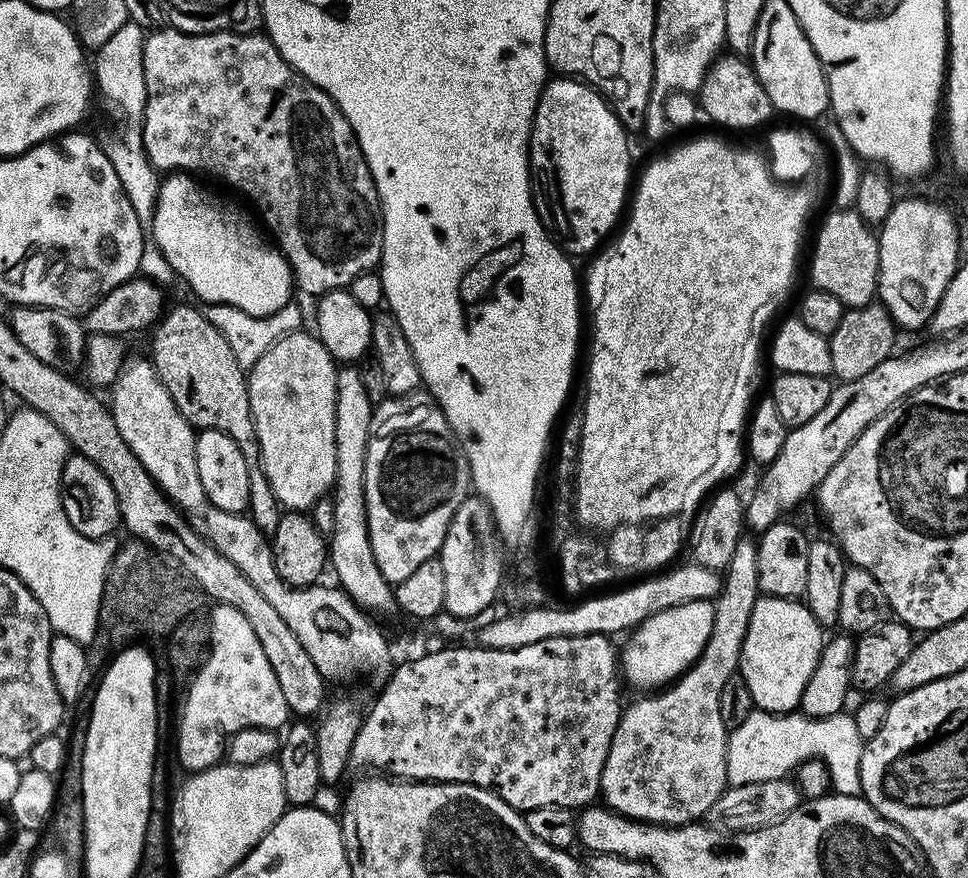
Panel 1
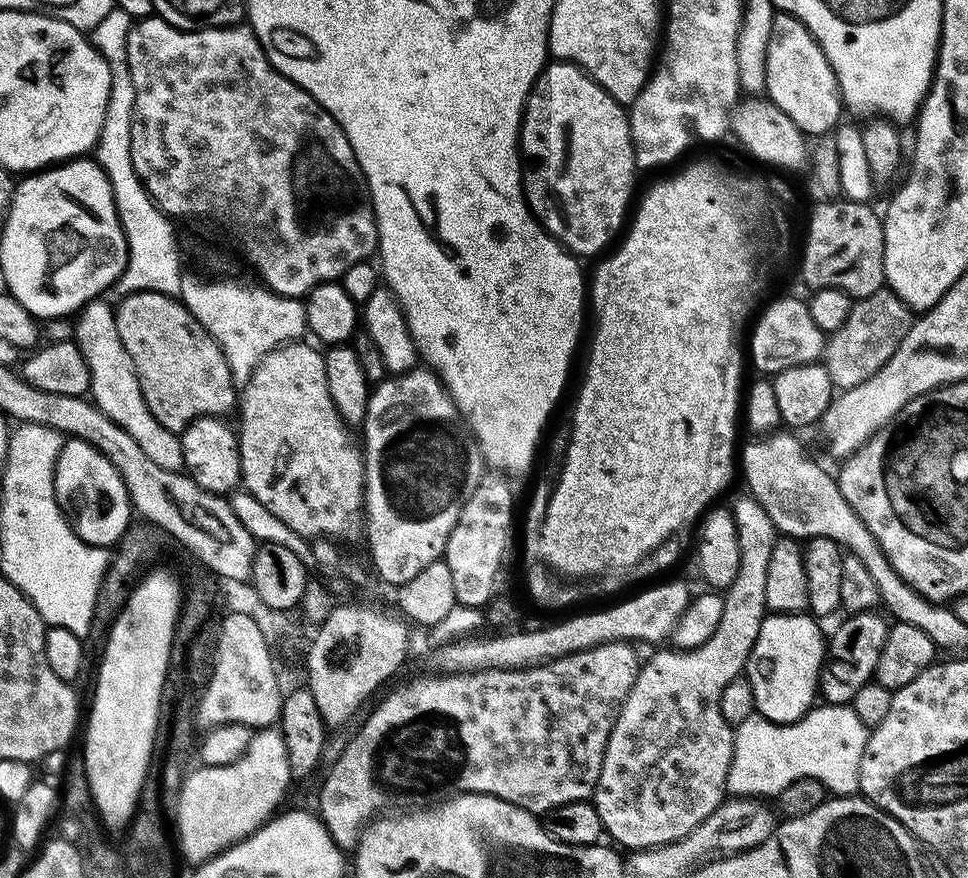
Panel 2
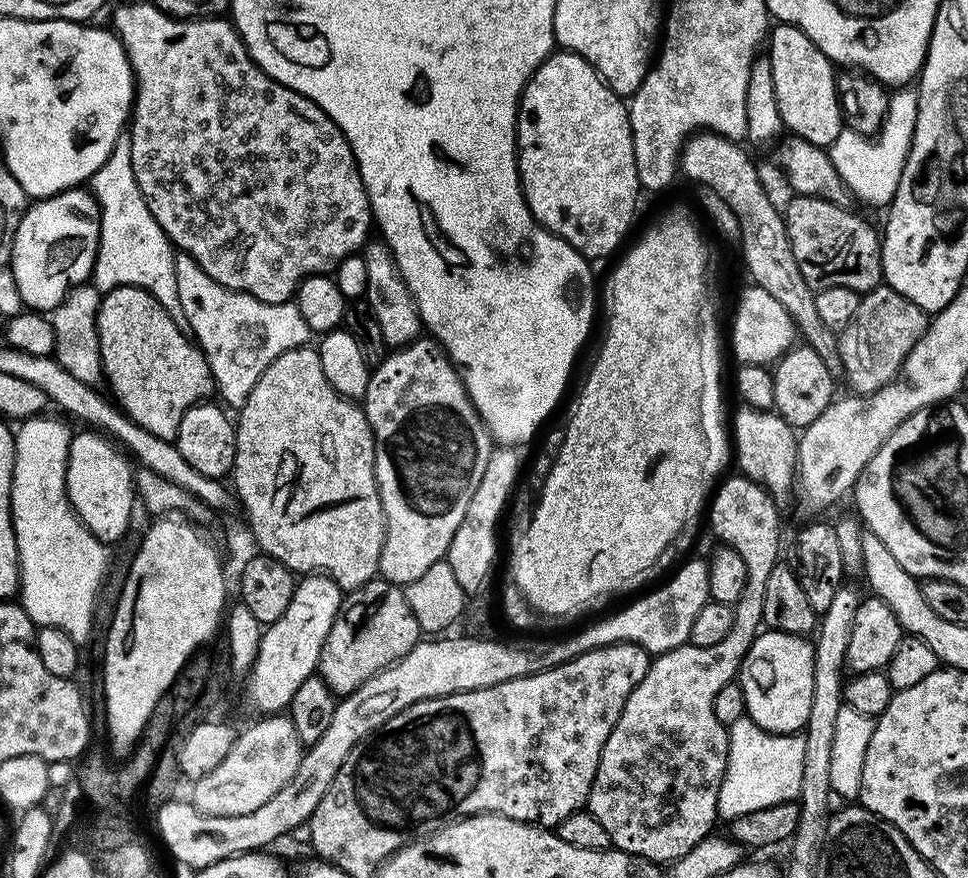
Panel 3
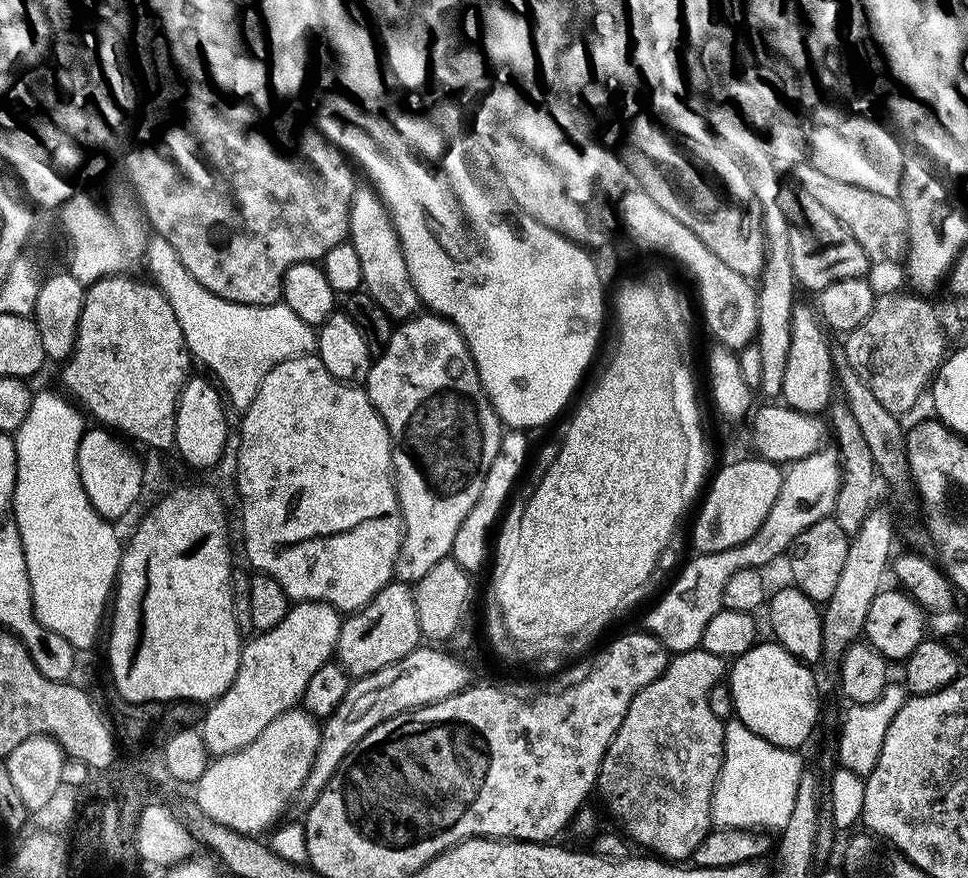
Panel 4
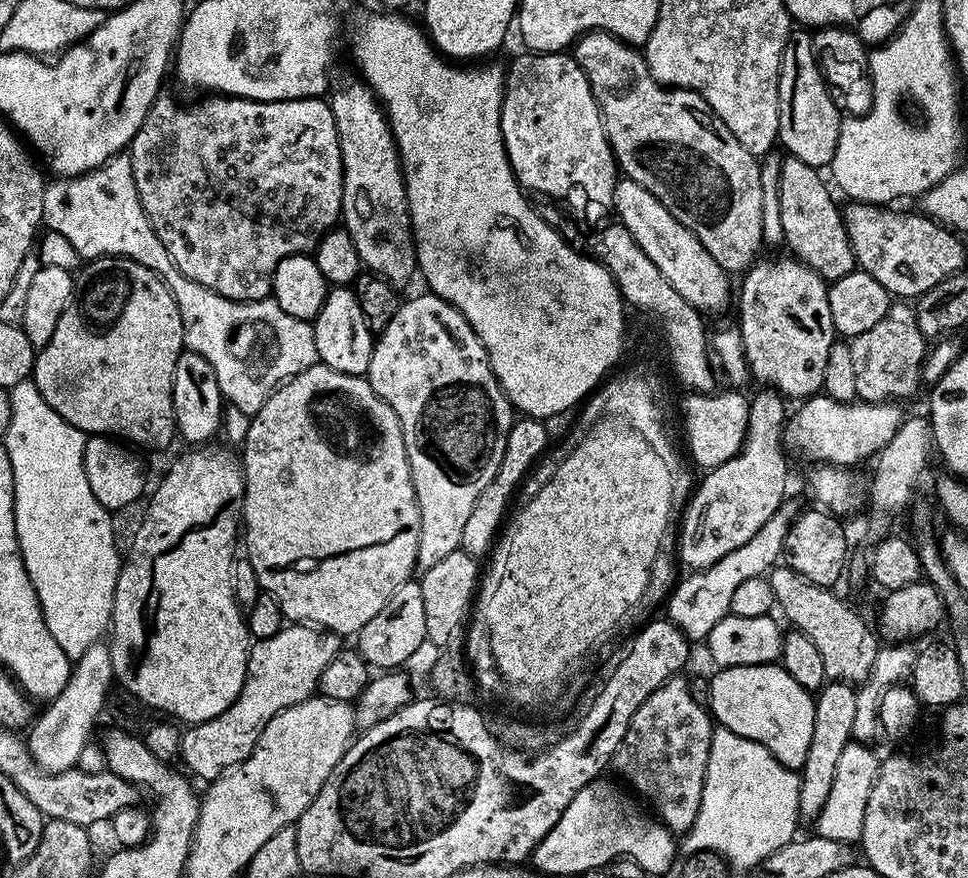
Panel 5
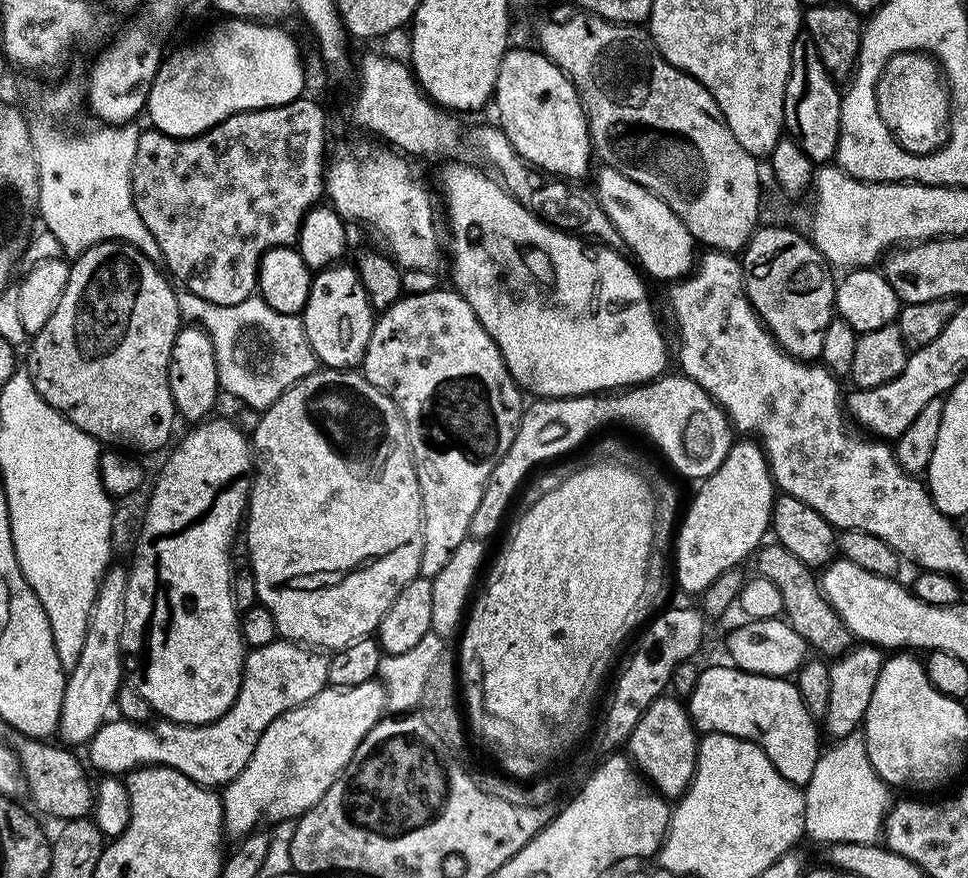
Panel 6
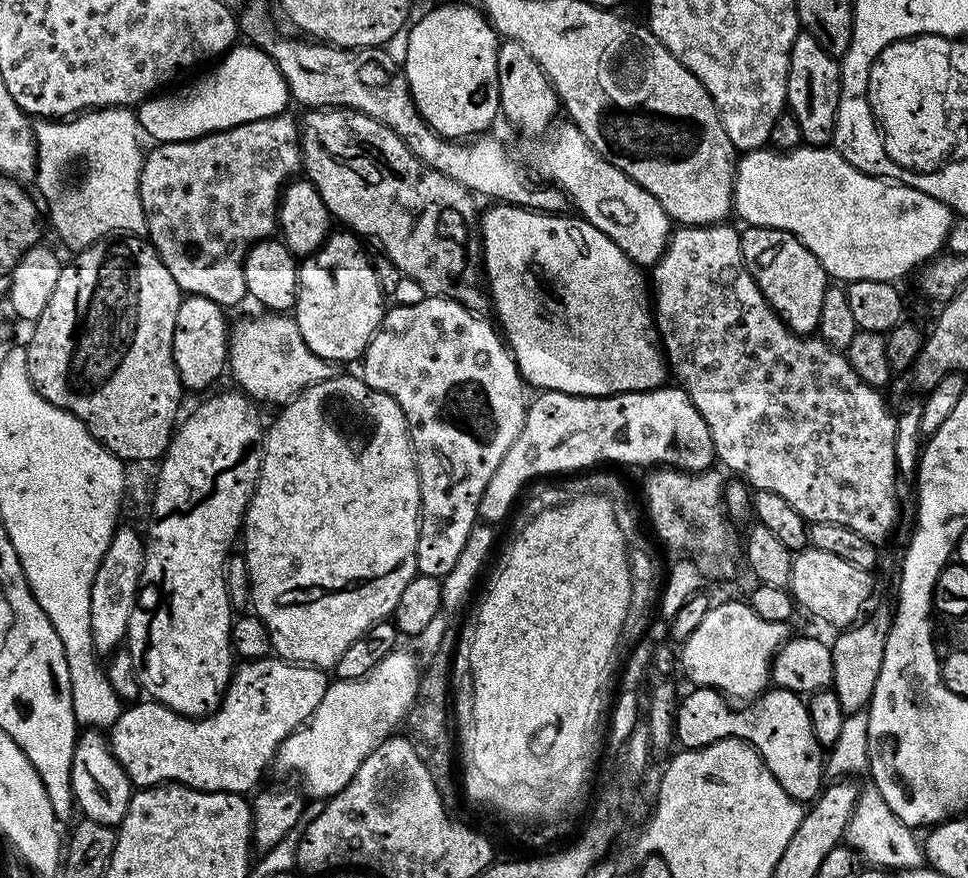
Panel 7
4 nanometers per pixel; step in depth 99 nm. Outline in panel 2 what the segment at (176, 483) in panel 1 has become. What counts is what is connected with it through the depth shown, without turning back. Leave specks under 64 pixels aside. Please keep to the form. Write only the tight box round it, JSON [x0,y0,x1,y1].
[74,298,183,472]

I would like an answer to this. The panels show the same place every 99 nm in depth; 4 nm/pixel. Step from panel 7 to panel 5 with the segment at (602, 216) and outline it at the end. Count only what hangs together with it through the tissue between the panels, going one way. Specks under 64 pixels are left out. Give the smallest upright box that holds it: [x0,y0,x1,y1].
[615,179,733,314]

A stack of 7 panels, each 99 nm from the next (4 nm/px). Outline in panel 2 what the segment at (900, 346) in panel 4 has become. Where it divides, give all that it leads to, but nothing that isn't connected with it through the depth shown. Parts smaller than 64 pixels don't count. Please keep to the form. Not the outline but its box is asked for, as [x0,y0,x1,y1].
[822,286,913,389]

